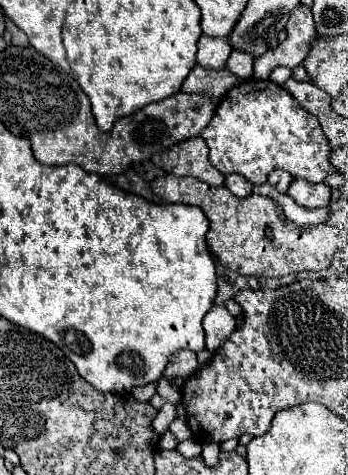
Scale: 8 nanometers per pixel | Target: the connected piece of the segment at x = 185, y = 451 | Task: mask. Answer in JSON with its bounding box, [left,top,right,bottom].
[177,438,201,458]

